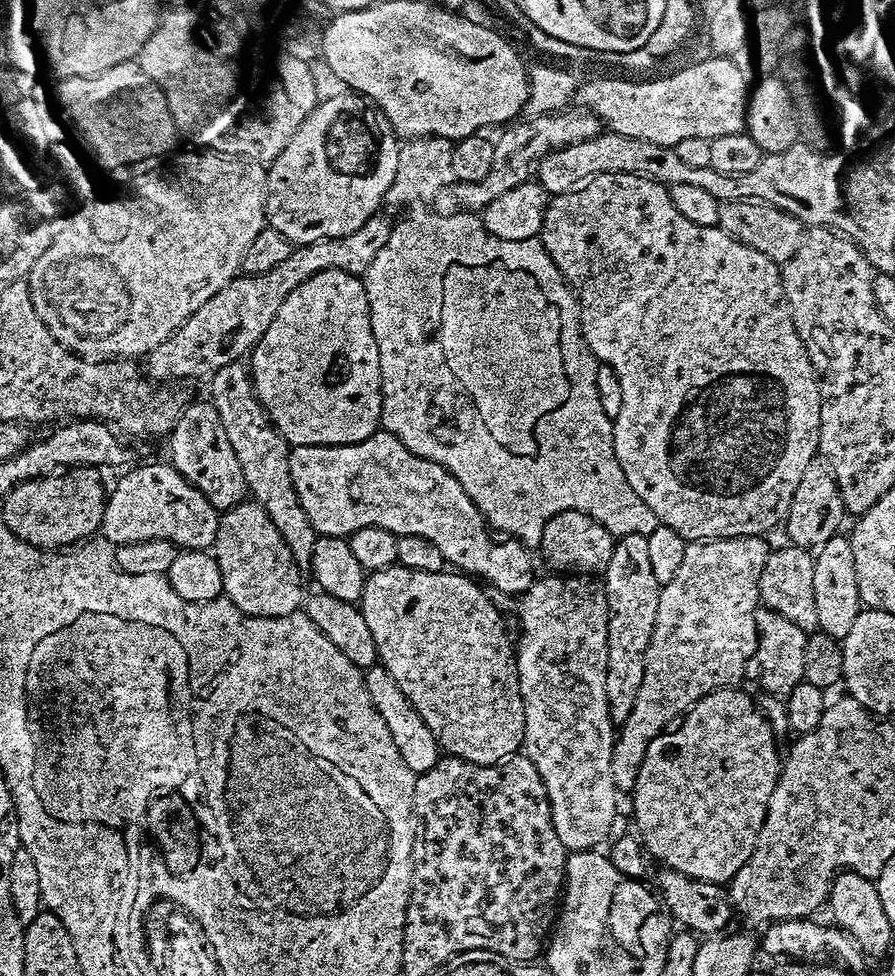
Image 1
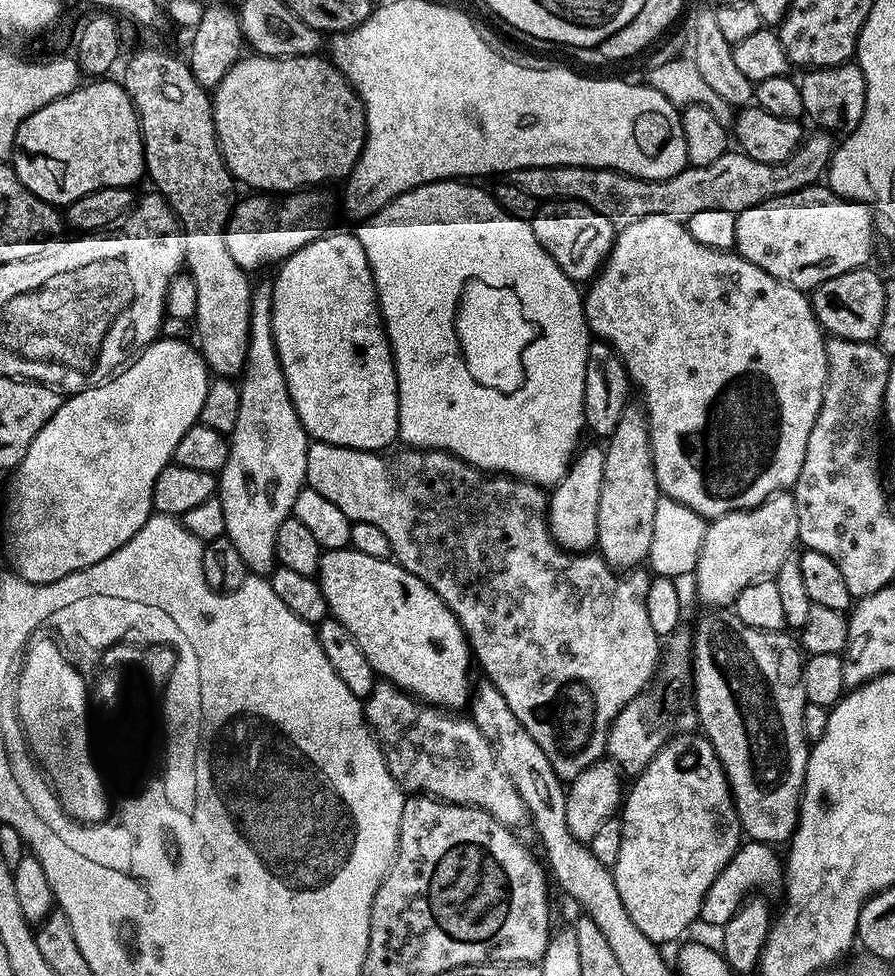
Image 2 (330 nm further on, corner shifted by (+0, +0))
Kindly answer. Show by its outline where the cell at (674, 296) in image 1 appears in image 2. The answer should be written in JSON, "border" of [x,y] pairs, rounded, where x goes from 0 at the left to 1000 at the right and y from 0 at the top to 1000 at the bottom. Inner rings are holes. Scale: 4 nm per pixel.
{"border":[[[726,219],[718,221],[712,225],[703,225],[689,237],[688,247],[684,249],[684,257],[680,258],[678,266],[675,267],[668,282],[660,288],[661,296],[655,299],[653,303],[653,326],[657,329],[658,337],[663,341],[666,340],[672,349],[676,352],[684,353],[684,358],[693,365],[693,370],[697,373],[697,378],[702,381],[703,390],[715,401],[717,417],[724,428],[724,444],[726,445],[726,453],[728,454],[728,476],[733,483],[733,493],[737,499],[739,505],[747,512],[756,512],[766,518],[771,518],[771,523],[775,523],[781,529],[788,531],[799,531],[810,529],[817,525],[825,523],[834,523],[847,518],[851,513],[858,512],[868,504],[888,501],[889,491],[896,482],[896,473],[901,469],[901,453],[905,449],[905,441],[909,436],[909,432],[916,423],[916,417],[921,411],[921,398],[925,393],[925,364],[921,358],[923,348],[918,343],[918,337],[914,329],[912,329],[912,321],[909,313],[902,302],[895,296],[883,293],[878,289],[874,289],[869,285],[865,285],[860,281],[856,281],[856,277],[851,277],[847,273],[842,273],[837,266],[831,266],[821,257],[815,256],[803,258],[797,254],[784,252],[769,238],[768,233],[761,226],[755,225],[752,221],[741,221],[740,219]]]}

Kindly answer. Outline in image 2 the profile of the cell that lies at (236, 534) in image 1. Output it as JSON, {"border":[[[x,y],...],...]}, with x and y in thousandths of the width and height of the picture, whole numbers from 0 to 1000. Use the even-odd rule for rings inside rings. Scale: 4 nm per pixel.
{"border":[[[291,309],[283,310],[282,325],[279,326],[279,338],[277,339],[277,366],[273,369],[273,380],[266,389],[268,400],[268,415],[266,416],[266,428],[264,434],[259,438],[257,444],[257,454],[255,456],[255,468],[250,474],[250,478],[244,485],[244,510],[248,514],[248,523],[253,526],[253,543],[250,548],[255,550],[257,555],[261,555],[261,560],[266,564],[266,568],[270,568],[270,576],[275,576],[278,587],[285,588],[287,591],[295,592],[303,587],[304,583],[309,581],[308,576],[308,552],[311,551],[311,539],[315,539],[315,535],[322,532],[326,527],[328,518],[328,510],[333,510],[336,500],[342,496],[342,465],[344,464],[344,456],[346,448],[344,442],[337,436],[337,432],[333,428],[333,424],[328,420],[328,412],[322,403],[320,395],[320,387],[317,380],[313,374],[311,367],[311,359],[306,350],[306,342],[304,341],[304,313],[303,310]]]}

